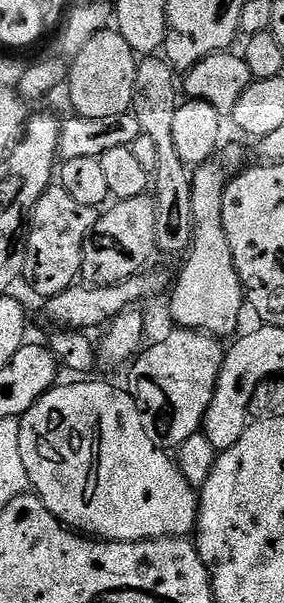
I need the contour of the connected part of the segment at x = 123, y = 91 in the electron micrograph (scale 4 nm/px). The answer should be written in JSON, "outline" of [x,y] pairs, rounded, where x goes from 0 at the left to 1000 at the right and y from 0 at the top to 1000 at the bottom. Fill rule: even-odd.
{"outline":[[[408,50],[342,53],[243,108],[246,172],[296,196],[408,196],[461,184],[489,95]]]}

